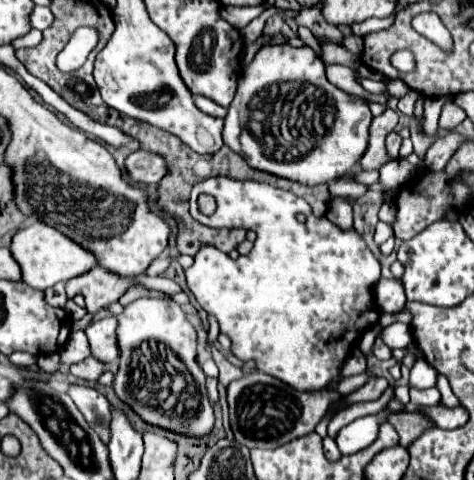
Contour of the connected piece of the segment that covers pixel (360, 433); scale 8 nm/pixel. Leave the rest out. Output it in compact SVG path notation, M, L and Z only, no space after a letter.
M392 395L388 405L380 413L360 417L360 419L352 421L350 425L342 427L338 437L336 437L336 443L338 443L340 451L342 451L342 455L350 455L350 453L360 451L362 447L372 445L376 441L376 437L378 437L380 423L388 421L388 417L392 413L402 413L402 411L404 411L404 403L400 403L396 399L396 395Z

